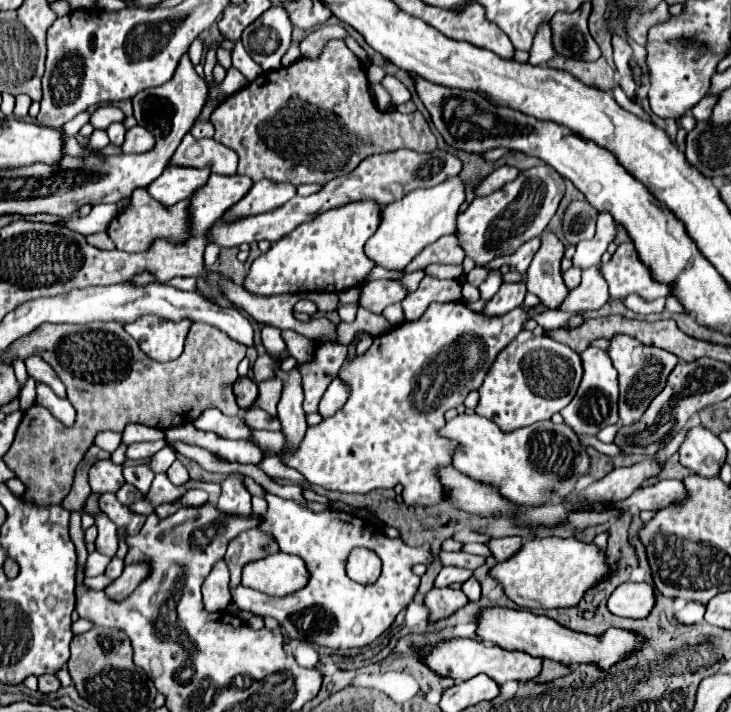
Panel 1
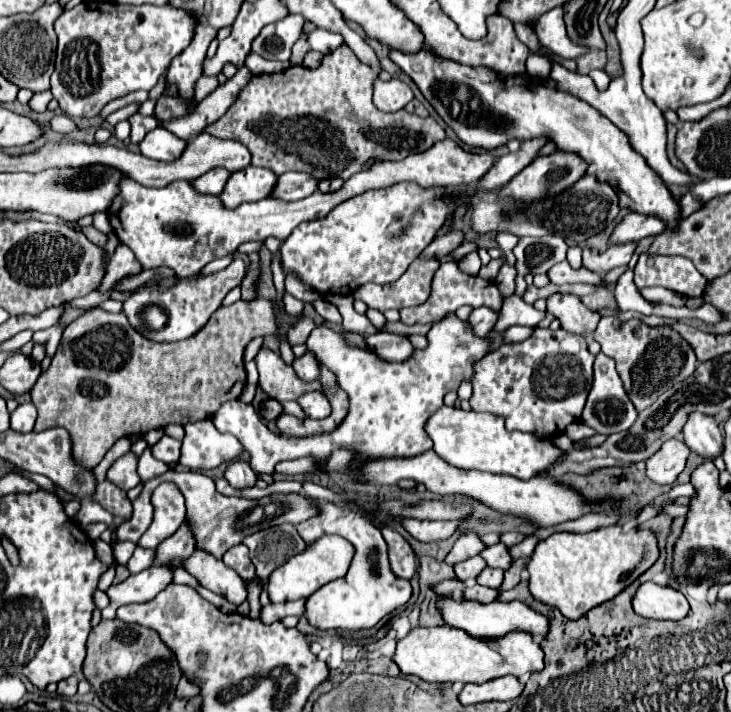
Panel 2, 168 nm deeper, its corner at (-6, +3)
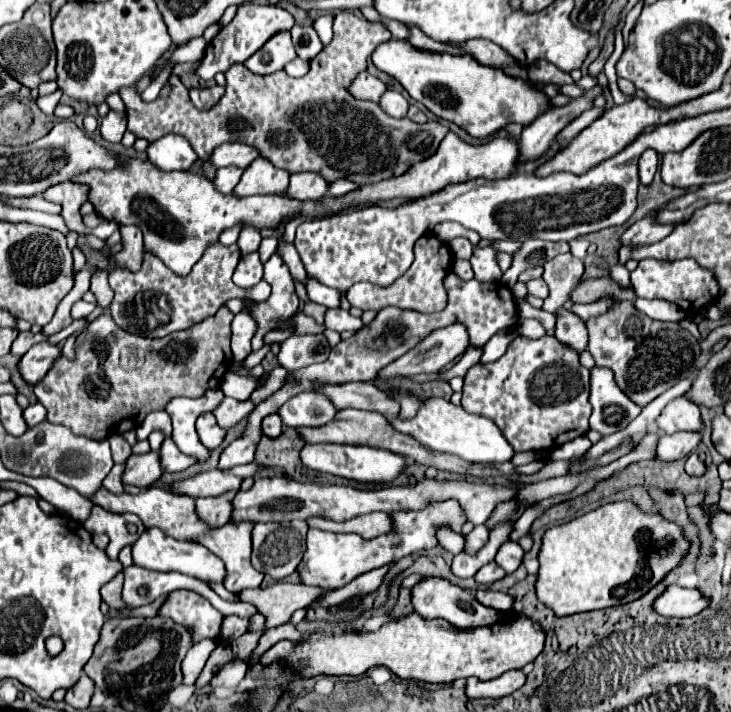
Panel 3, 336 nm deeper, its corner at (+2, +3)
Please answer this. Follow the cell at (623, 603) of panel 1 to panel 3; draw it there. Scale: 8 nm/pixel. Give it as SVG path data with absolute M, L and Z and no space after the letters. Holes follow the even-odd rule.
M668 586L654 602L652 610L666 618L686 618L706 608L706 598L698 590L686 590L680 586Z

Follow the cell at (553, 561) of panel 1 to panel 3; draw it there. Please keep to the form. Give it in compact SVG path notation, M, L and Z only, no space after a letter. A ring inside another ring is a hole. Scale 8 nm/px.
M632 502L604 504L568 524L544 532L538 552L538 600L556 616L632 602L678 566L688 550L682 530L660 514L644 514Z

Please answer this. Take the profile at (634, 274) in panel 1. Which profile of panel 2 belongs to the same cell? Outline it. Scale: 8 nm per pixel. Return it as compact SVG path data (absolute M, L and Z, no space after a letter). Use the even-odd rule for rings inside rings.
M640 254L634 268L634 282L638 288L664 286L686 298L700 298L708 278L704 278L688 258Z

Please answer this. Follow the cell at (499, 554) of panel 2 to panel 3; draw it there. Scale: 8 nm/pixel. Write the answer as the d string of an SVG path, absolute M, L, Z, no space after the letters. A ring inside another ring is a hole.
M506 542L502 544L502 548L498 548L498 554L494 560L500 568L506 570L506 574L512 574L520 566L522 556L524 556L524 550L516 542Z

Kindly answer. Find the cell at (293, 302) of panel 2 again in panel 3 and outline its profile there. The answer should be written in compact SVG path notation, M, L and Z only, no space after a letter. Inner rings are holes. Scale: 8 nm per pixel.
M214 244L206 250L206 254L196 262L190 274L178 276L170 268L162 264L156 256L144 252L144 262L138 272L128 272L124 268L116 268L108 274L110 288L114 290L114 300L110 302L110 314L114 322L126 332L146 336L146 338L164 338L172 332L186 330L208 316L216 314L218 308L230 298L252 298L266 300L270 296L270 284L262 280L252 290L242 290L232 282L234 268L240 260L240 250L236 244L222 246Z

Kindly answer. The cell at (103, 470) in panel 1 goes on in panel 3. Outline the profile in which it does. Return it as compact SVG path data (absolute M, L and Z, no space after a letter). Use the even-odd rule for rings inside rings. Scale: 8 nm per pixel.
M156 452L132 454L126 460L126 472L122 472L122 484L146 488L152 482L160 480L160 476L162 476L162 468Z

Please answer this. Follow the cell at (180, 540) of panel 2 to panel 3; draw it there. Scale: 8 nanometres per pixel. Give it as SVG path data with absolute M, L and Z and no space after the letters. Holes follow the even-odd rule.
M226 492L222 496L214 496L214 498L196 498L196 512L200 520L206 520L210 524L210 528L220 528L222 524L226 524L230 520L230 500L234 498L236 492Z

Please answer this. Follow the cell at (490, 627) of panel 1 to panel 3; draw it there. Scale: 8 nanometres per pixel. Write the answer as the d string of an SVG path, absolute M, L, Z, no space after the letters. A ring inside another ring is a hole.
M424 578L420 584L416 584L412 588L412 604L414 604L414 610L422 618L442 618L442 620L454 624L454 628L462 628L462 630L498 622L498 612L494 612L494 608L486 608L484 604L480 604L474 598L472 590L458 588L442 578Z

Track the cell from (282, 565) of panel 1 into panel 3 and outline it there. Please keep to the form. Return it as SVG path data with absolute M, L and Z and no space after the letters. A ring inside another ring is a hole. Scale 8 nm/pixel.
M446 500L440 504L428 506L426 510L420 510L420 512L394 512L392 520L394 520L394 532L372 538L372 540L364 540L358 534L334 534L334 532L310 528L308 530L308 548L296 570L300 574L302 584L320 586L320 588L342 588L348 582L352 582L356 576L360 576L368 570L380 568L390 562L398 562L400 558L404 558L412 552L420 552L420 550L438 546L436 536L434 536L436 526L450 524L456 532L460 532L460 526L466 518L462 516L458 502Z

